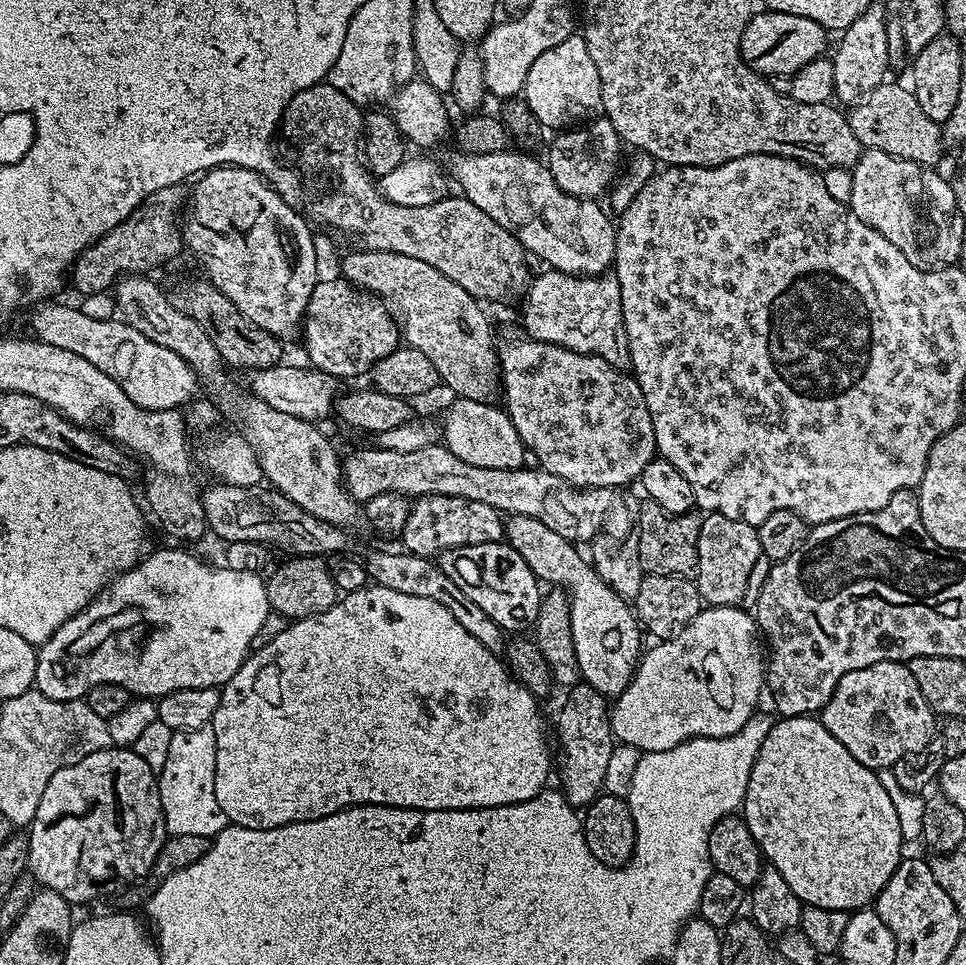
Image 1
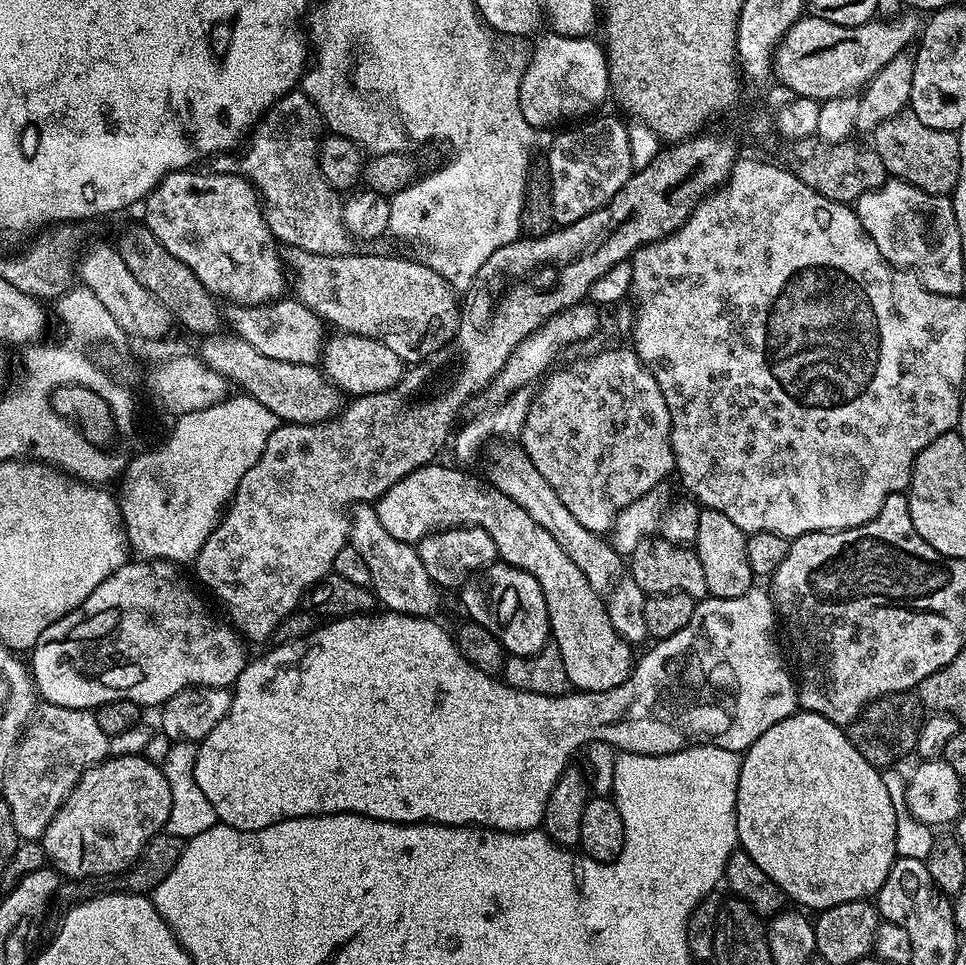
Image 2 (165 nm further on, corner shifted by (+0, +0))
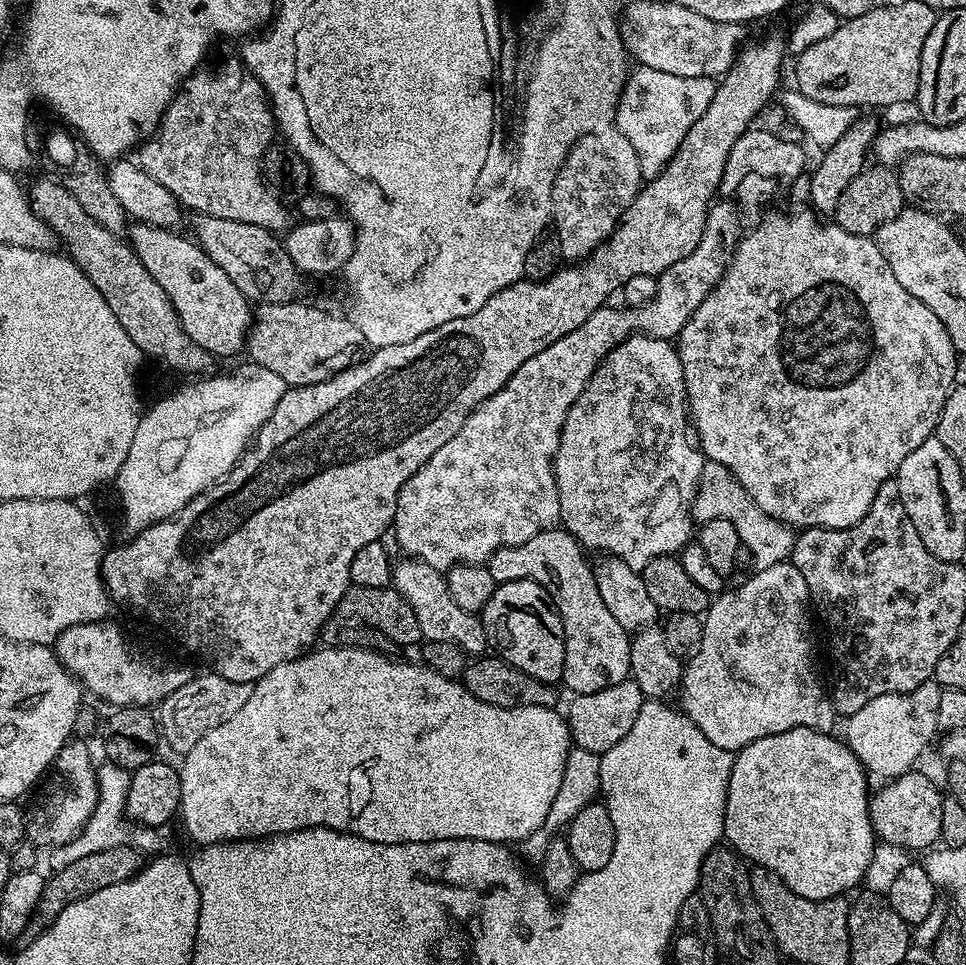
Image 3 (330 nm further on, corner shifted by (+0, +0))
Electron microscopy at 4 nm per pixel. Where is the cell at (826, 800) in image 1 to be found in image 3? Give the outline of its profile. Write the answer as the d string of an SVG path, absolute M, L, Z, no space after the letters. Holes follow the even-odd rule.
M791 728L778 734L770 734L750 742L746 747L735 753L732 762L732 774L728 783L728 806L724 814L724 836L727 843L745 861L753 865L770 870L794 890L794 894L802 894L802 898L811 900L831 900L845 895L847 888L852 888L868 872L872 864L872 855L876 852L878 837L872 828L870 803L870 791L868 792L868 780L866 769L859 758L848 747L843 739L835 740L835 735L827 732L819 732L817 728Z

